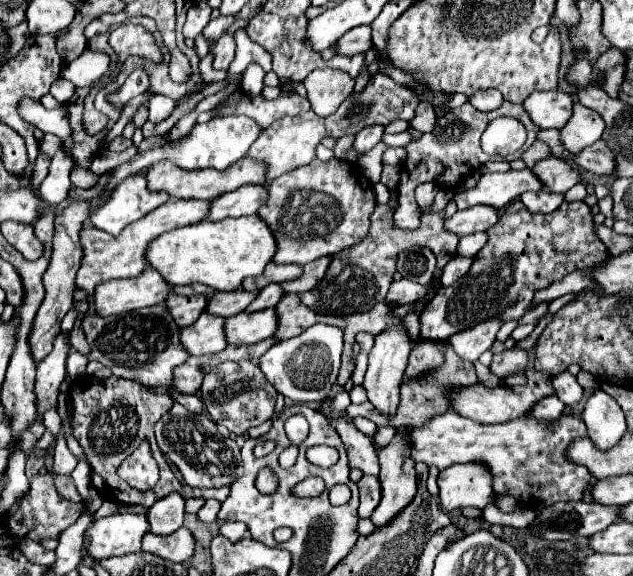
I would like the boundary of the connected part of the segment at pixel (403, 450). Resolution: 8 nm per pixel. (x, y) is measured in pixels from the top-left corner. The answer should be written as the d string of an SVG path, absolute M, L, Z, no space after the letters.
M399 427L397 429L397 435L393 437L393 441L383 447L377 455L379 455L379 465L381 465L381 473L379 473L379 479L381 479L381 489L383 489L383 497L381 497L381 503L377 507L377 511L373 511L371 519L375 525L385 525L387 521L391 521L405 505L411 503L415 491L417 491L417 477L415 477L415 461L411 457L411 451L413 451L413 445L411 445L411 431L407 427Z

